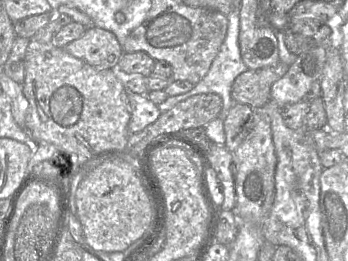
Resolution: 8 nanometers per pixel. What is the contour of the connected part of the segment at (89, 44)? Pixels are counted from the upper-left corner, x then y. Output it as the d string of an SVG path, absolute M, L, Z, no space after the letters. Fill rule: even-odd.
M96 26L87 27L81 37L64 49L93 67L115 70L124 53L114 33Z

